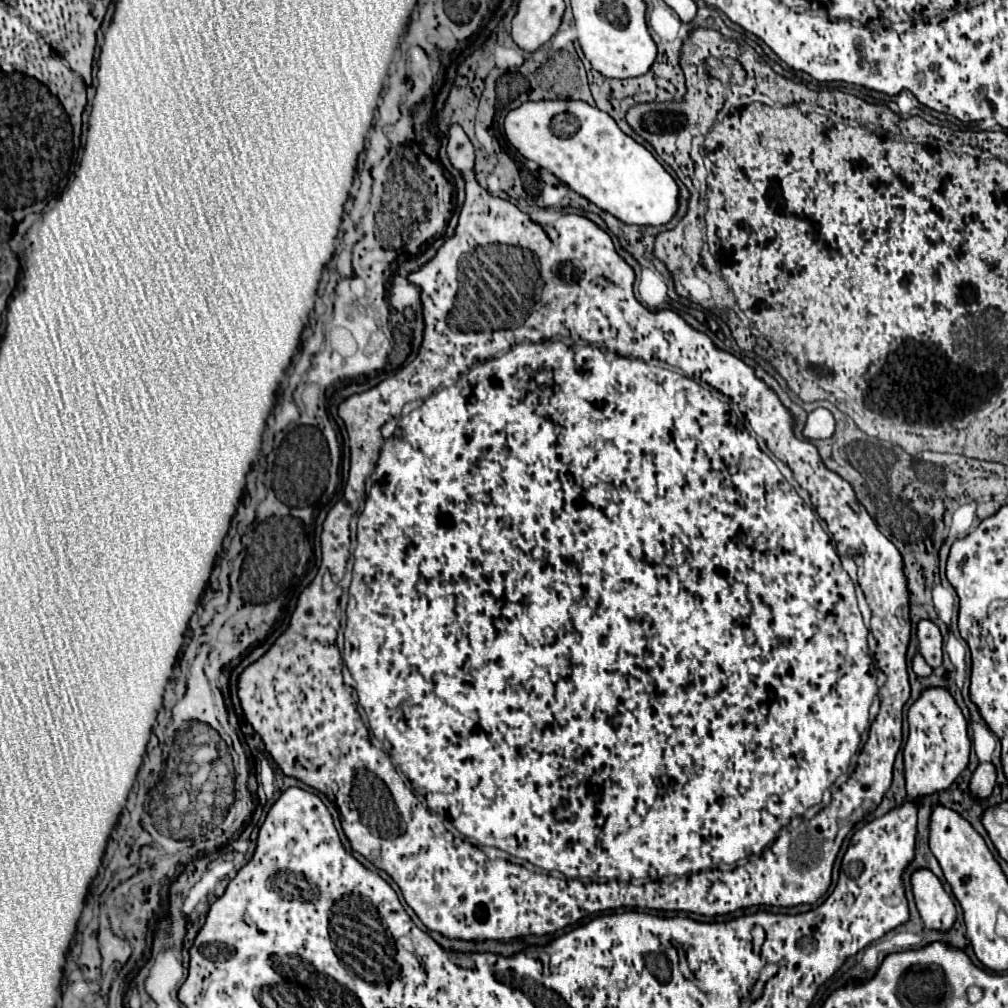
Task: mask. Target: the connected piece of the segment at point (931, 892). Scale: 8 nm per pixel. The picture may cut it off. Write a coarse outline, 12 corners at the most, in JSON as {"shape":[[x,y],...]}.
{"shape":[[932,872],[912,874],[918,912],[928,930],[948,932],[956,906]]}

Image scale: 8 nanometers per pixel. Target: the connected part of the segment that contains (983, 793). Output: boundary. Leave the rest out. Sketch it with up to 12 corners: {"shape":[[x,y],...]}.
{"shape":[[980,762],[970,778],[970,796],[988,800],[996,784],[992,762]]}

